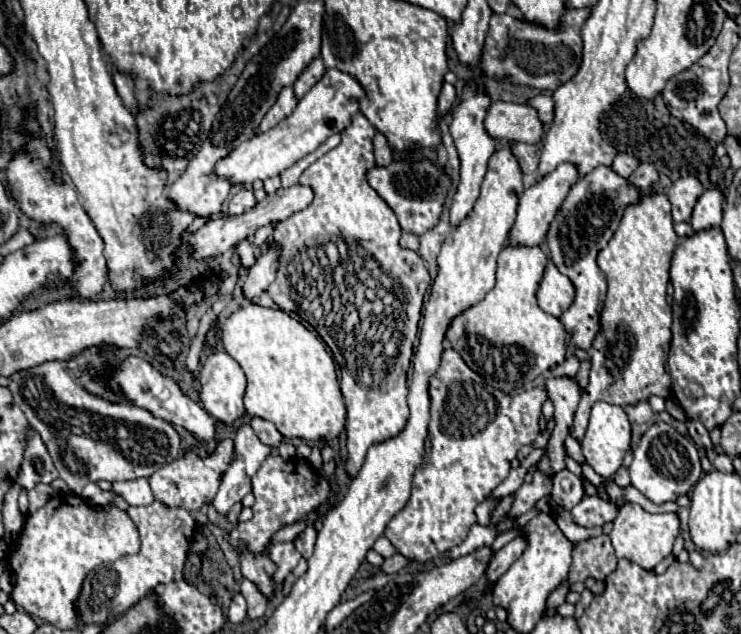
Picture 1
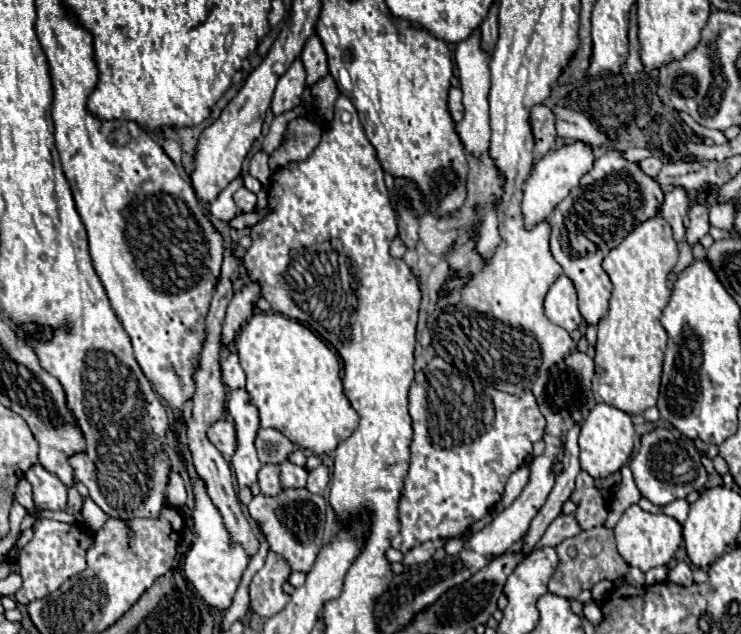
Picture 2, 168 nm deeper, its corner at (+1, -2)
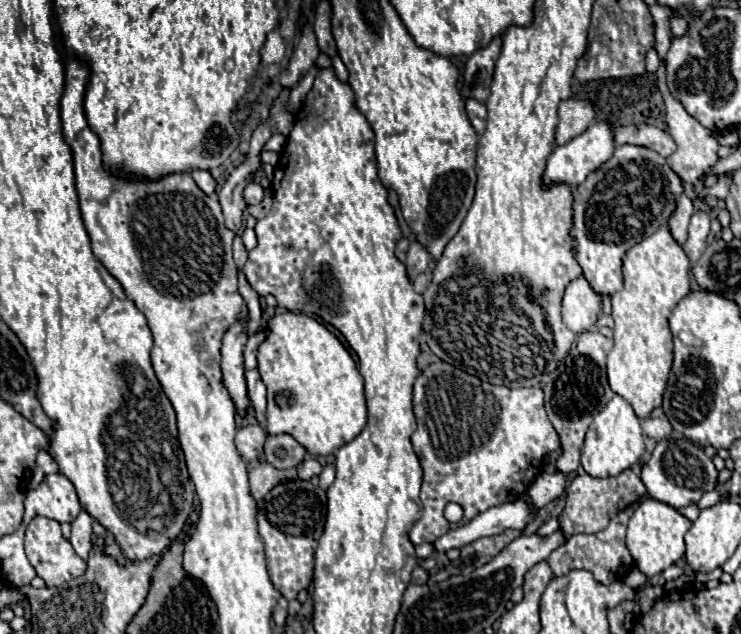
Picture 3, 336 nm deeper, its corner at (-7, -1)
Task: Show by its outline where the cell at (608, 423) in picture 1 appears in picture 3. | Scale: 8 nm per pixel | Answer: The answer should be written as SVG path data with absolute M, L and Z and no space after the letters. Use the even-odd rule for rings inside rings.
M614 395L614 399L594 417L586 433L582 449L582 467L590 477L620 475L624 469L630 469L634 463L638 463L642 453L644 453L644 435L640 421L632 411L630 403L624 397Z

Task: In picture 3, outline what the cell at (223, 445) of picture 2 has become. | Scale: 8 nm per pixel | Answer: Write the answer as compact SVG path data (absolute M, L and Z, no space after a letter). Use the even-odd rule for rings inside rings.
M246 425L238 429L236 449L246 463L258 461L264 455L264 443L266 443L266 433L260 425Z

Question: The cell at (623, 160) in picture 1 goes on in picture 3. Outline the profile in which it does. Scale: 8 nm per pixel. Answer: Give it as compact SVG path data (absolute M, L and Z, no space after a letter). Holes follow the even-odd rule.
M664 61L660 63L656 75L658 75L658 89L660 89L660 93L662 93L664 101L666 101L666 123L668 123L668 129L678 129L678 149L666 161L680 175L682 181L686 181L686 183L698 183L706 175L712 173L712 167L718 161L718 147L720 145L716 141L716 135L710 129L704 129L694 117L690 117L686 113L686 109L668 93L666 75L664 75Z

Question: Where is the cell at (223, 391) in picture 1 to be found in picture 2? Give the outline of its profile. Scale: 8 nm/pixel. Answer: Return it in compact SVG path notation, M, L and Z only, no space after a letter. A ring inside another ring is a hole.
M230 352L230 354L220 362L220 368L222 368L222 382L224 382L230 390L244 388L246 376L244 376L244 370L242 370L242 366L240 366L240 362L238 362L236 352Z

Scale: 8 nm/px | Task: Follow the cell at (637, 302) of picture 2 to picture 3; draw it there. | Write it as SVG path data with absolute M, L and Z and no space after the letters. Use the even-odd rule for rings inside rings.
M660 227L652 237L634 245L624 257L624 287L612 295L612 317L614 317L614 347L608 353L608 381L614 393L622 395L634 409L638 419L644 419L652 409L662 405L662 395L668 383L672 367L672 333L668 317L672 309L690 293L690 261L682 247L668 233L668 227Z

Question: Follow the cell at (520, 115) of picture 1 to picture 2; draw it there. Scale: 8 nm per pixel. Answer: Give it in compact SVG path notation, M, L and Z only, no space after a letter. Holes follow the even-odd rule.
M538 104L530 110L530 126L534 134L534 148L538 154L548 154L552 150L556 140L556 128L554 128L554 114L548 106Z

